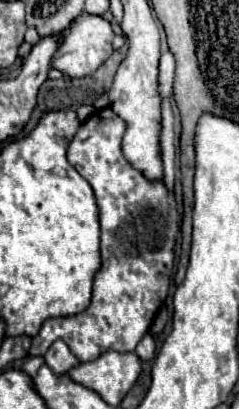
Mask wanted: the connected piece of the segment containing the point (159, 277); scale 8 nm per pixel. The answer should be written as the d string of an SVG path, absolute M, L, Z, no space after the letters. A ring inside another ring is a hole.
M102 109L94 113L90 119L86 119L74 139L68 145L68 163L90 183L96 195L98 211L100 211L100 253L102 253L102 265L94 275L92 285L92 301L86 311L74 315L74 317L60 317L60 319L48 319L40 333L32 339L30 357L44 355L50 345L56 339L62 339L70 351L76 355L80 363L90 363L90 359L98 359L102 351L134 351L138 341L146 335L146 331L152 325L152 319L162 305L162 301L168 295L172 269L174 269L174 245L178 235L178 213L176 213L176 201L174 195L170 195L164 187L164 183L150 183L146 177L136 171L122 155L122 135L124 135L124 121L118 119L112 109ZM120 237L134 237L134 253L122 251L122 239Z

